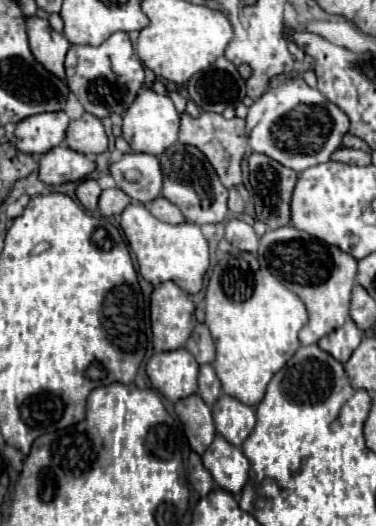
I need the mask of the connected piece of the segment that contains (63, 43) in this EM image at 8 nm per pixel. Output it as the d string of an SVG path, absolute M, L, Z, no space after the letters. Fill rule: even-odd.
M37 16L27 18L27 34L35 60L39 60L43 68L47 68L51 74L63 80L65 78L63 60L71 46L69 40L63 34L55 32L49 26L47 18L37 18Z

